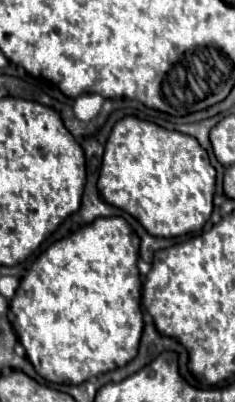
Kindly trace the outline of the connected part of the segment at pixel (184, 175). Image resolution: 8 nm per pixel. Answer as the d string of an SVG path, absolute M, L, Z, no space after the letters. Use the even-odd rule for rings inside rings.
M136 117L120 119L104 149L98 189L106 203L130 213L154 237L196 233L210 219L216 171L190 135L166 131Z

